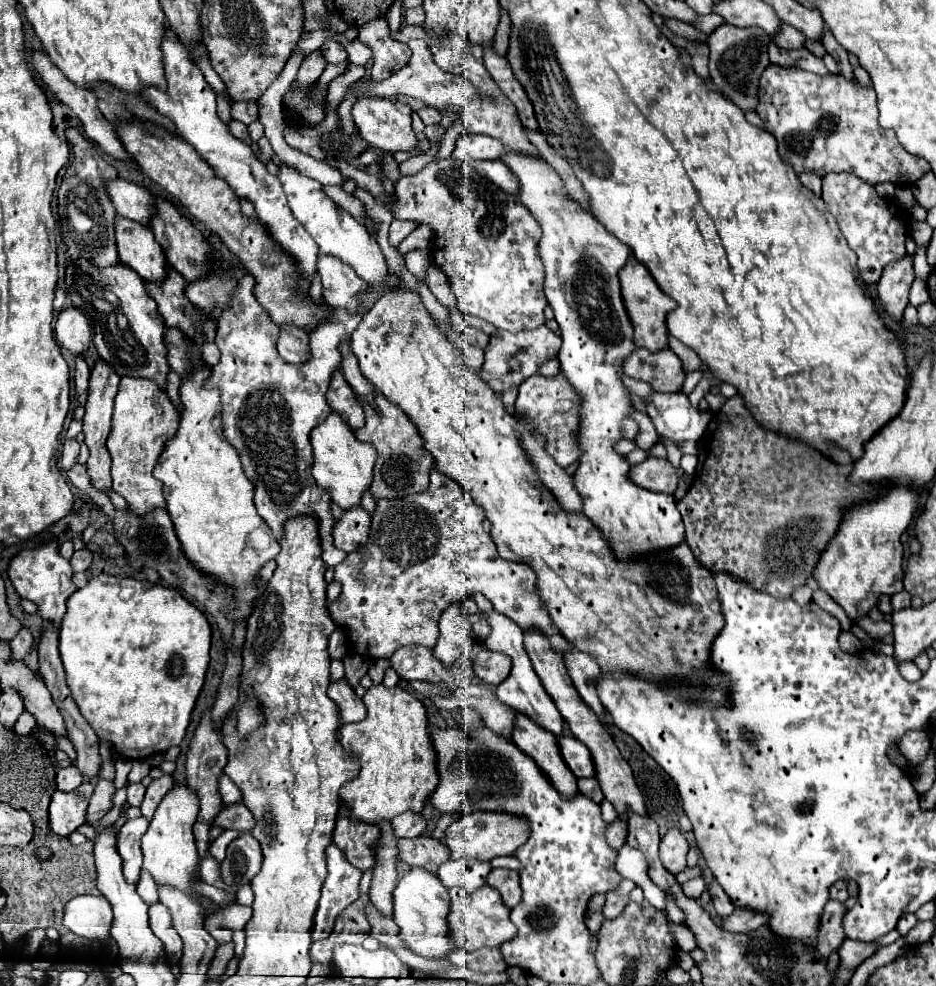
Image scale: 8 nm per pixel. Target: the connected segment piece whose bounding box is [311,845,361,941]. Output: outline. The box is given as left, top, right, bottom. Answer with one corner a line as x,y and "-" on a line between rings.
335,845
327,847
327,879
321,889
319,907
313,919
313,941
327,939
333,931
335,917
359,897
361,871
355,869

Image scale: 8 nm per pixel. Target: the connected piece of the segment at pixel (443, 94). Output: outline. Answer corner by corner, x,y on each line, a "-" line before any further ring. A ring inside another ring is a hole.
411,41
409,43
413,55
409,59
409,63
397,71
395,75
391,75
389,79
385,81
367,81
367,79
359,79
355,83
349,85
347,93
353,93
355,99
359,97
379,97
379,99
389,99
393,95
409,95
409,97
415,97
431,107
437,107
442,113
442,119
440,125
446,130
451,127
451,122
454,121
452,117
453,111
459,110
459,75
451,75
451,73
445,73
441,71
433,59
431,59
431,51
427,49
427,45
423,41

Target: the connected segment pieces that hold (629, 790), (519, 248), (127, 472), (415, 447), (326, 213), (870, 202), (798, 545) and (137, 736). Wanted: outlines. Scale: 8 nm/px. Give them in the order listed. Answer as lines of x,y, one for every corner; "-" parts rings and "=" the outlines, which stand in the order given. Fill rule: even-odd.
525,631
525,649
531,657
531,663
533,663
533,669
535,673
539,675
545,691
551,695
553,703
557,705
559,713
563,715
565,723
569,725
571,733
587,745
587,749
591,751
591,757
593,757
593,763
595,763
595,777
603,789
603,795
605,799
609,799
615,809
619,811
619,817
627,817
627,807
631,807
635,813
639,815
645,815
645,801
643,801
643,795
633,779
633,771
629,767
629,763
621,757
617,745
613,743
613,737
609,735
609,731
605,729
605,725
599,721
599,717
595,715
595,711
585,705
585,701
579,697
577,689
573,687
573,681
567,673
567,667
563,663
563,657
559,657
559,653
555,653
547,641
547,637
543,633
537,633
537,631
=
441,159
415,175
401,177
395,185
393,199
389,195
375,195
375,201
385,205
395,219
413,219
433,229
433,261
447,275
461,313
475,315
497,329
523,331
537,329
545,323
543,309
547,307
547,299
543,295
543,263
537,253
541,229
535,217
521,205
517,193
519,181
501,161
=
123,377
113,407
113,427
107,437
107,449
111,453
111,477
113,489
125,497
127,505
135,513
147,513
153,507
165,507
161,481
151,473
165,441
175,433
179,413
169,397
155,385
155,381
143,377
=
375,393
375,407
369,401
363,401
365,409
365,425
355,431
359,441
371,441
377,449
377,461
373,469
373,483
369,487
375,499
397,499
411,493
425,491
429,485
429,471
435,463
431,453
423,447
423,437
415,429
415,423
409,421
407,413
403,413
395,403
383,399
381,393
=
279,163
277,179
283,185
283,191
287,195
287,201
289,201
289,207
291,207
295,219
315,239
315,243
319,245
319,253
335,255
341,261
349,263
363,281
371,283
379,291
383,285
383,277
387,273
387,263
381,255
377,241
369,237
367,229
359,221
355,221
355,217
351,217
347,211
343,211
331,197
327,197
325,189
323,189
323,185
319,185
319,181
299,173
299,169
=
827,173
827,177
823,177
821,197
827,203
827,209
837,219
837,225
849,247
859,257
857,269
863,283
877,283
885,265
889,265
891,261
899,261
907,255
905,239
909,235
909,215
905,209
895,207
889,199
883,199
871,183
859,181
859,177
847,173
=
741,395
727,399
723,409
709,421
707,431
697,441
699,465
687,495
677,501
685,523
685,541
693,555
709,571
725,571
751,581
757,589
767,589
775,597
789,597
793,589
805,585
819,553
835,535
847,505
873,497
871,485
851,487
847,475
851,465
837,465
803,441
765,429
751,413
=
97,575
67,599
67,613
59,631
59,653
67,673
67,685
81,715
101,741
113,743
123,757
141,761
155,753
165,753
183,741
209,667
209,647
209,621
175,589
111,575
-
123,591
129,591
129,595
123,597

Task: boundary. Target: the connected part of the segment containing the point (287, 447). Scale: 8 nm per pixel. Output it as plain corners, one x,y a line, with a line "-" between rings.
243,275
231,307
217,323
215,343
221,351
221,361
213,367
211,385
221,389
223,433
237,449
247,479
255,485
257,513
271,527
275,539
283,539
283,525
287,519
303,515
315,517
323,561
333,567
341,563
347,553
337,549
331,537
335,523
329,507
331,497
311,479
313,451
309,445
309,433
331,413
325,391
333,369
341,361
339,343
351,337
363,317
351,317
351,313
343,313
343,309
331,309
327,317
309,331
311,361
291,365
275,351
279,327
259,305
253,289
255,279

